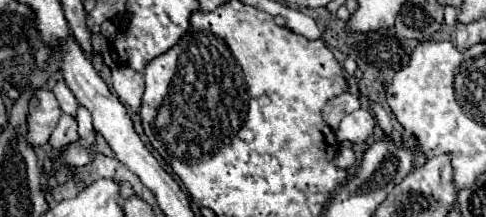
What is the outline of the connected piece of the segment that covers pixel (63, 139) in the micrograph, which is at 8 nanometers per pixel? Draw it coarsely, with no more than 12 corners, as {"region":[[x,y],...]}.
{"region":[[63,113],[49,143],[61,151],[75,141],[77,119]]}

